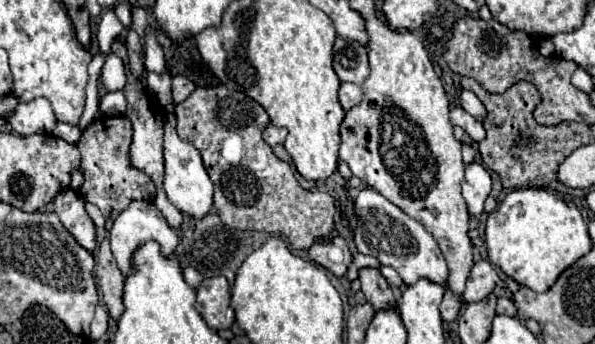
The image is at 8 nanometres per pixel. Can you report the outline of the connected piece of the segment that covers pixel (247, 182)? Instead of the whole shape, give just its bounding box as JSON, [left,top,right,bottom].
[174,84,336,250]

